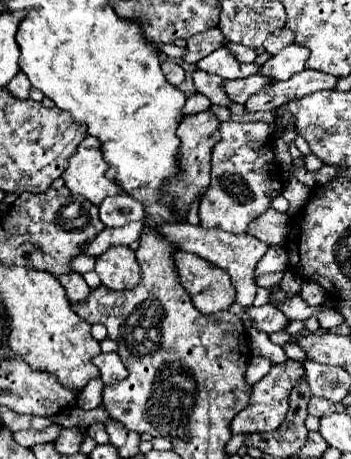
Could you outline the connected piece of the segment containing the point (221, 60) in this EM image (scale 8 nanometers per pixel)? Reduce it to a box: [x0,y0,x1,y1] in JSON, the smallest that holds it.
[197,48,260,80]

